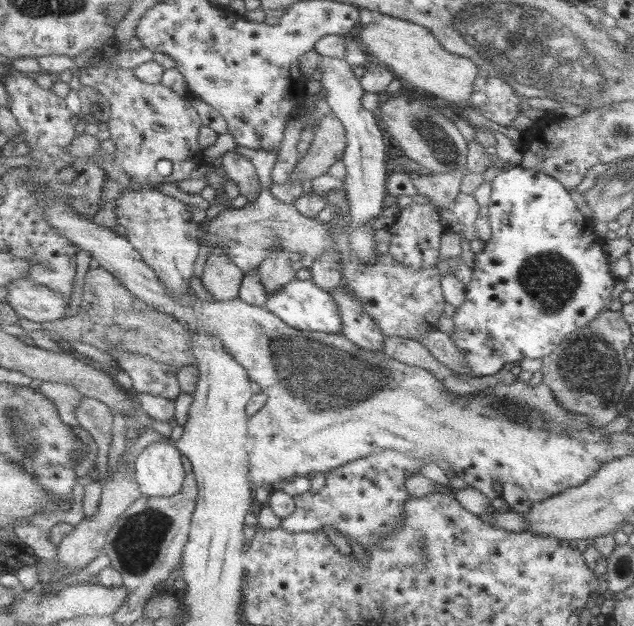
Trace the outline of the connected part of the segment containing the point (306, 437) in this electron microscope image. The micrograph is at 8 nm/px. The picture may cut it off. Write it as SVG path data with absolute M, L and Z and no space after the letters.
M24 175L22 184L31 188L33 193L37 195L41 208L44 209L44 215L52 227L55 227L57 231L61 231L61 235L65 235L65 239L73 242L79 249L89 251L92 257L99 263L102 268L111 272L117 279L123 282L123 285L133 292L139 299L142 299L145 303L148 303L151 307L158 309L161 313L172 315L177 321L180 321L187 328L190 329L202 329L210 335L214 335L224 348L237 360L240 364L248 371L249 377L252 381L256 382L260 387L261 391L268 395L268 401L259 410L253 418L249 420L249 445L248 455L250 461L250 473L249 479L252 480L253 488L255 486L262 487L265 483L273 486L274 488L285 481L285 479L294 479L295 477L311 477L320 473L329 473L333 470L337 470L339 467L348 465L355 461L355 459L367 459L369 455L375 455L381 453L381 451L399 451L401 455L407 455L411 457L413 461L429 461L429 463L436 463L441 460L448 463L449 468L455 474L455 477L461 479L462 482L469 483L469 488L474 488L479 491L482 495L488 495L490 481L498 481L501 485L501 493L498 494L500 499L505 501L505 505L509 507L511 512L515 512L519 515L525 515L529 511L529 507L533 507L533 503L542 501L543 499L549 499L553 495L558 495L565 489L571 489L582 485L598 471L599 466L603 465L606 461L611 460L614 455L614 448L609 443L609 435L604 435L604 429L593 428L589 426L588 417L581 413L570 413L564 407L561 407L556 399L552 396L552 391L541 382L535 386L529 386L526 382L516 378L512 383L498 383L491 389L477 392L479 397L461 397L453 395L446 389L445 383L441 382L436 377L433 377L431 373L421 369L420 367L413 367L409 364L401 363L400 360L394 360L391 356L385 355L383 351L368 351L363 348L358 348L356 344L352 342L345 334L340 333L325 333L324 331L301 331L296 327L291 327L285 320L281 319L280 316L275 315L268 308L254 306L250 303L245 303L240 297L231 301L201 301L199 297L196 297L190 304L186 304L183 300L178 300L173 297L172 291L166 288L165 284L162 284L161 278L157 275L157 272L142 258L140 252L136 250L134 245L128 241L125 237L119 237L115 231L105 225L95 223L93 219L88 219L86 215L82 215L80 211L75 211L68 204L68 195L64 193L56 193L52 191L48 185L40 185L34 177Z

